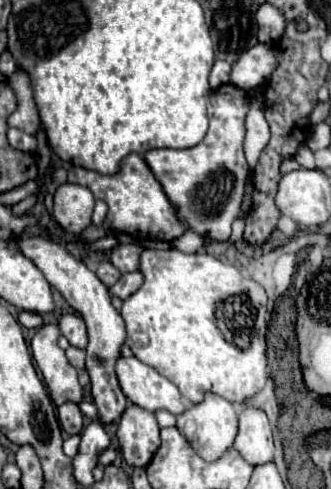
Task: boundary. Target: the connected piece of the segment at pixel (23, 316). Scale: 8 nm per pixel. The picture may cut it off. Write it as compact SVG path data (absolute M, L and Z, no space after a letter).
M21 311L17 317L19 323L28 328L38 328L43 324L41 315L34 312Z

